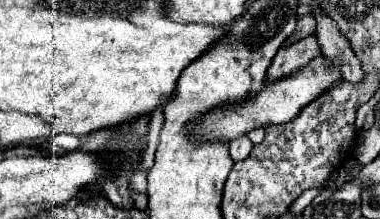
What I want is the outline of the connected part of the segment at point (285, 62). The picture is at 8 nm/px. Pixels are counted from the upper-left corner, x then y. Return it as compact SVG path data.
M315 35L305 37L293 45L281 47L267 71L267 81L277 83L289 75L295 75L301 67L305 67L305 63L315 59L319 53L321 51L319 51L319 43Z

